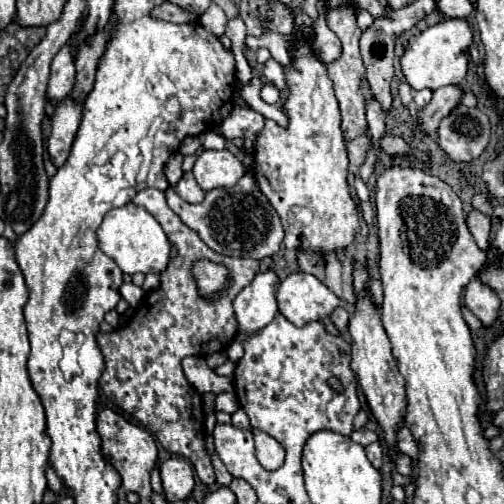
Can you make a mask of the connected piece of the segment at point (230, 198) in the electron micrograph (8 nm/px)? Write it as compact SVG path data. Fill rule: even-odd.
M245 174L231 188L209 190L201 204L183 202L173 188L167 188L165 196L169 208L183 220L183 224L195 230L199 238L219 254L263 260L279 252L279 246L283 242L283 226L279 222L279 216L275 214L275 208L267 202L267 198L263 198L263 194L259 194L259 188L255 186L255 178L251 178L251 174Z

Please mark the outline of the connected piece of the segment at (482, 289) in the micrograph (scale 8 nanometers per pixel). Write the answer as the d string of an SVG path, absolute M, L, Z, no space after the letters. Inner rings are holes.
M475 276L467 288L465 288L465 306L483 322L485 328L489 328L499 318L499 296L493 288L483 284L479 276Z

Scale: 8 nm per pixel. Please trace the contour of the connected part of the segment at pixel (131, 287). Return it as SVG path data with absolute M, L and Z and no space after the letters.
M123 284L121 286L121 296L131 304L131 308L139 308L143 298L145 298L145 290L135 286L135 284Z

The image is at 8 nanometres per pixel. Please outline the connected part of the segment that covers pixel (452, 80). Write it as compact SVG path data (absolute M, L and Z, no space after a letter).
M453 18L453 20L441 20L435 26L429 26L427 30L411 36L409 40L409 50L401 58L401 68L415 90L431 88L437 90L439 86L447 84L461 84L467 74L467 50L473 42L473 30L471 24L463 18Z

